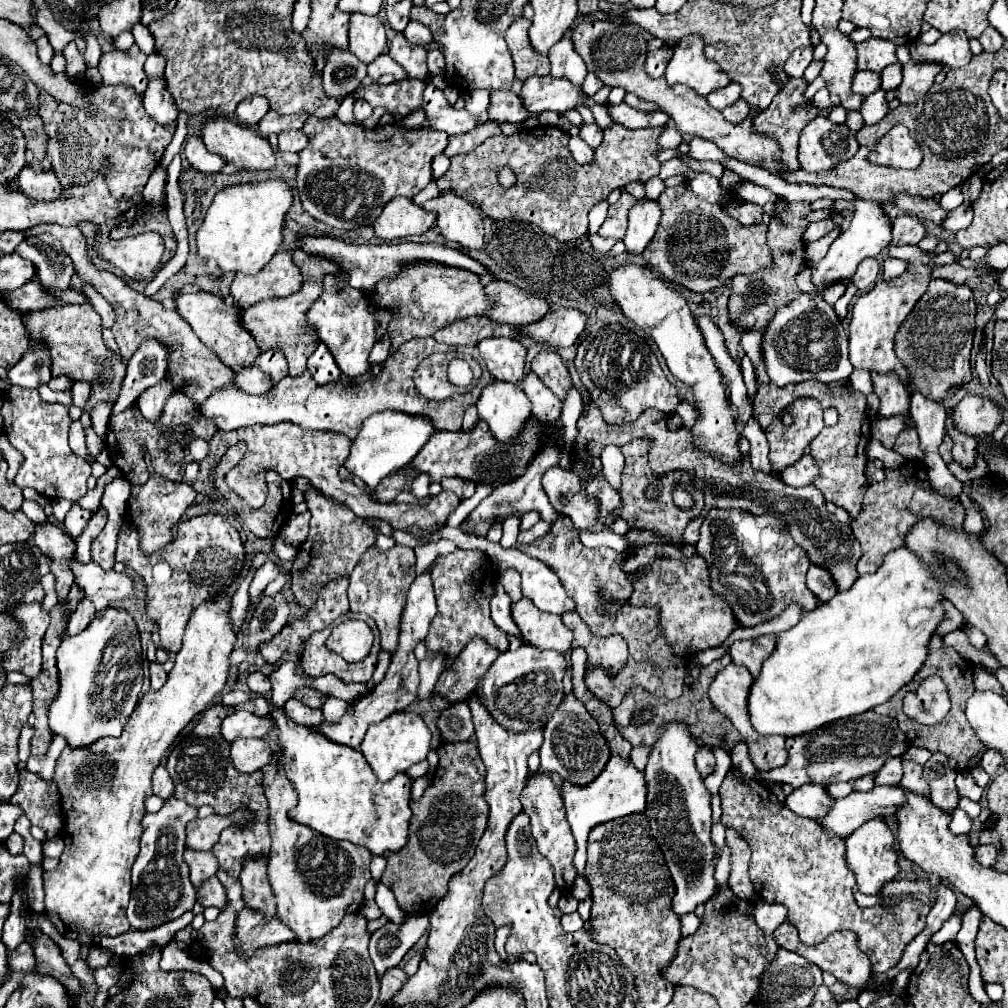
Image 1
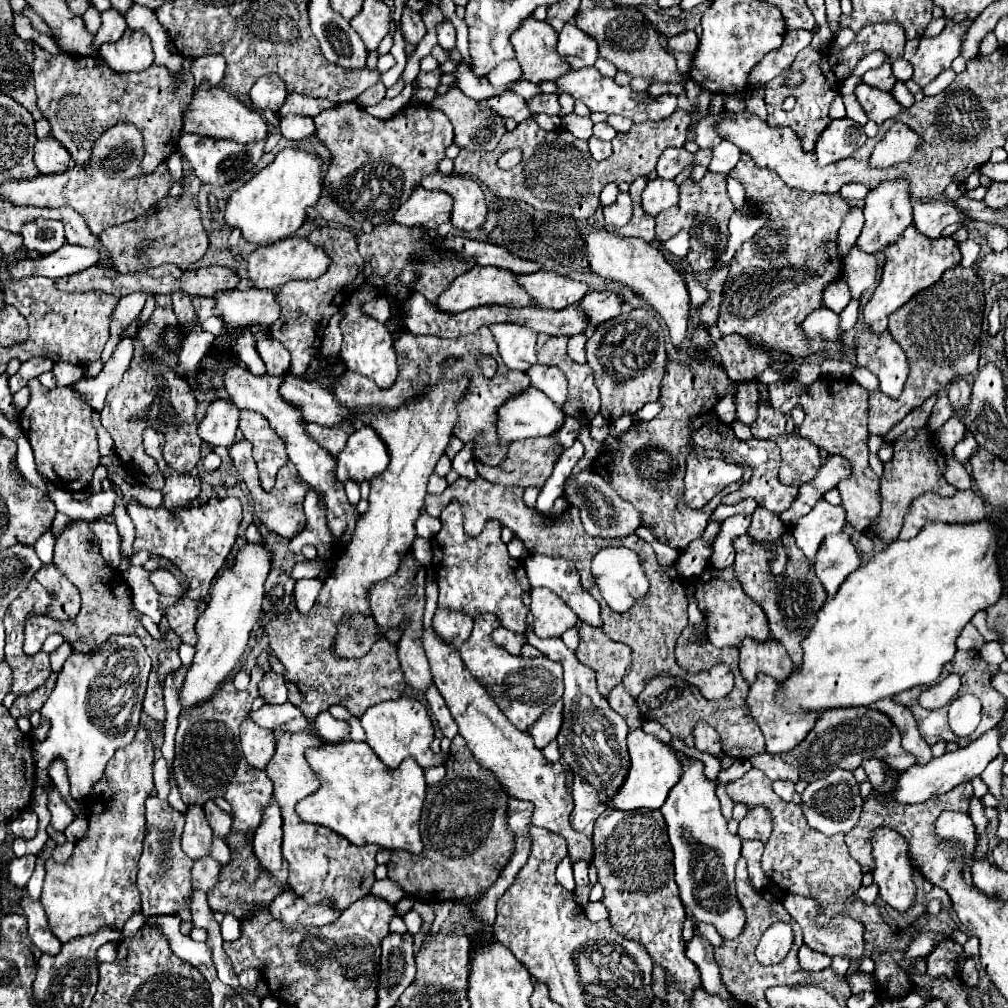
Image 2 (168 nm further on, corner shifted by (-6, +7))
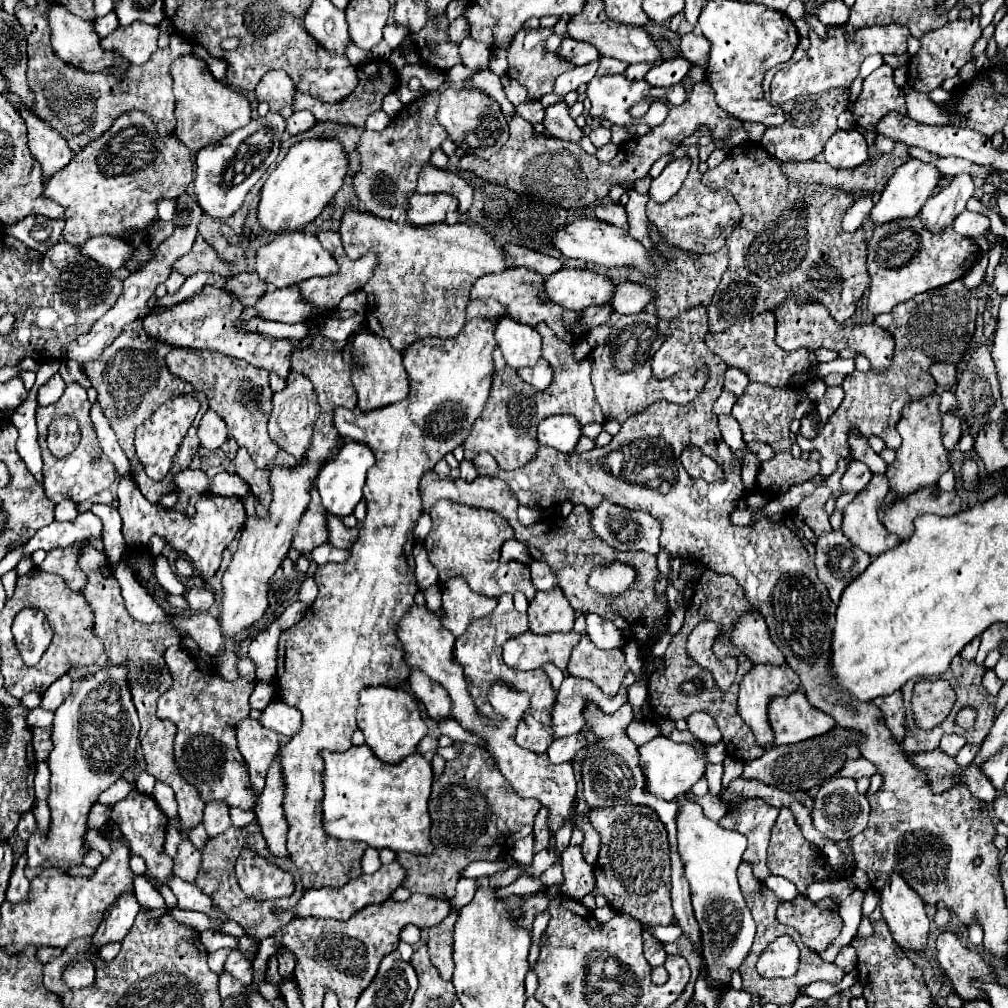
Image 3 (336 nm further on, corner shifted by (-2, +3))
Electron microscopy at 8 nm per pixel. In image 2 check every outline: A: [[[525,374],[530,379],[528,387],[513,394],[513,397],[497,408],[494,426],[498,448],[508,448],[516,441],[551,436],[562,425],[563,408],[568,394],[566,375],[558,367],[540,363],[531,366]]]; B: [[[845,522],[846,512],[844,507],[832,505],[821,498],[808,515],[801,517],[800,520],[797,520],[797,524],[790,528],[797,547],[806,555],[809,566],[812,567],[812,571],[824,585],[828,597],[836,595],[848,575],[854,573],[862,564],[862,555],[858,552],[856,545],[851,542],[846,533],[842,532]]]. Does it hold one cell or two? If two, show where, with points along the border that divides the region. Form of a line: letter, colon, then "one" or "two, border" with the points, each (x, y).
A: two, border (530, 384), (532, 383), (536, 386), (555, 405), (562, 409)
B: two, border (841, 532), (828, 533), (822, 539), (812, 567)

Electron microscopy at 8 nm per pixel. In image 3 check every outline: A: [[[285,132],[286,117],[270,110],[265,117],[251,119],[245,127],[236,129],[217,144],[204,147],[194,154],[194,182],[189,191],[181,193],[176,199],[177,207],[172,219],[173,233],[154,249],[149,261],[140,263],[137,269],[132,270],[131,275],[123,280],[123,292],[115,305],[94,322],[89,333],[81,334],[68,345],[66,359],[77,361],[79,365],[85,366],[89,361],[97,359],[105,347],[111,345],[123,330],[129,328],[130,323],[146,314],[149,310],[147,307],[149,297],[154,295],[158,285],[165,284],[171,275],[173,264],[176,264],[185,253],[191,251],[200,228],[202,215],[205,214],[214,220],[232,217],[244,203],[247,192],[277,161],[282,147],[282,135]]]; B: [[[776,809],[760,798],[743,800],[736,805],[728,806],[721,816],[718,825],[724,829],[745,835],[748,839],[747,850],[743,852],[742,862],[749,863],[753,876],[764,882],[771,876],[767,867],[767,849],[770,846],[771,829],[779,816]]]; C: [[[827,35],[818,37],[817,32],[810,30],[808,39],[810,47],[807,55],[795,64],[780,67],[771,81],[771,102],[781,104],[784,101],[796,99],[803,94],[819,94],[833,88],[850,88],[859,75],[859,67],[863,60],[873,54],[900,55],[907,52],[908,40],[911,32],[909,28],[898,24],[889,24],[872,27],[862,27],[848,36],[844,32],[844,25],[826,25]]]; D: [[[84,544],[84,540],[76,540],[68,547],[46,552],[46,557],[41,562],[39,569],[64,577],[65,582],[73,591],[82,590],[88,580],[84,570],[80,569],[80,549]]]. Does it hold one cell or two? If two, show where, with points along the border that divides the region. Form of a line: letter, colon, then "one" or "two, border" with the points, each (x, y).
A: two, border (190, 189), (197, 202), (203, 214)
B: one
C: one
D: one

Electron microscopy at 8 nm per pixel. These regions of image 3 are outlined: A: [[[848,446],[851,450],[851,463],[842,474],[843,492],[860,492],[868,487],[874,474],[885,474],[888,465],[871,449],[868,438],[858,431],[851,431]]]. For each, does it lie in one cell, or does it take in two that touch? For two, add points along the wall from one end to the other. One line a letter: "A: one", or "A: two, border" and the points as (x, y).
A: two, border (852, 460), (862, 460), (874, 473)

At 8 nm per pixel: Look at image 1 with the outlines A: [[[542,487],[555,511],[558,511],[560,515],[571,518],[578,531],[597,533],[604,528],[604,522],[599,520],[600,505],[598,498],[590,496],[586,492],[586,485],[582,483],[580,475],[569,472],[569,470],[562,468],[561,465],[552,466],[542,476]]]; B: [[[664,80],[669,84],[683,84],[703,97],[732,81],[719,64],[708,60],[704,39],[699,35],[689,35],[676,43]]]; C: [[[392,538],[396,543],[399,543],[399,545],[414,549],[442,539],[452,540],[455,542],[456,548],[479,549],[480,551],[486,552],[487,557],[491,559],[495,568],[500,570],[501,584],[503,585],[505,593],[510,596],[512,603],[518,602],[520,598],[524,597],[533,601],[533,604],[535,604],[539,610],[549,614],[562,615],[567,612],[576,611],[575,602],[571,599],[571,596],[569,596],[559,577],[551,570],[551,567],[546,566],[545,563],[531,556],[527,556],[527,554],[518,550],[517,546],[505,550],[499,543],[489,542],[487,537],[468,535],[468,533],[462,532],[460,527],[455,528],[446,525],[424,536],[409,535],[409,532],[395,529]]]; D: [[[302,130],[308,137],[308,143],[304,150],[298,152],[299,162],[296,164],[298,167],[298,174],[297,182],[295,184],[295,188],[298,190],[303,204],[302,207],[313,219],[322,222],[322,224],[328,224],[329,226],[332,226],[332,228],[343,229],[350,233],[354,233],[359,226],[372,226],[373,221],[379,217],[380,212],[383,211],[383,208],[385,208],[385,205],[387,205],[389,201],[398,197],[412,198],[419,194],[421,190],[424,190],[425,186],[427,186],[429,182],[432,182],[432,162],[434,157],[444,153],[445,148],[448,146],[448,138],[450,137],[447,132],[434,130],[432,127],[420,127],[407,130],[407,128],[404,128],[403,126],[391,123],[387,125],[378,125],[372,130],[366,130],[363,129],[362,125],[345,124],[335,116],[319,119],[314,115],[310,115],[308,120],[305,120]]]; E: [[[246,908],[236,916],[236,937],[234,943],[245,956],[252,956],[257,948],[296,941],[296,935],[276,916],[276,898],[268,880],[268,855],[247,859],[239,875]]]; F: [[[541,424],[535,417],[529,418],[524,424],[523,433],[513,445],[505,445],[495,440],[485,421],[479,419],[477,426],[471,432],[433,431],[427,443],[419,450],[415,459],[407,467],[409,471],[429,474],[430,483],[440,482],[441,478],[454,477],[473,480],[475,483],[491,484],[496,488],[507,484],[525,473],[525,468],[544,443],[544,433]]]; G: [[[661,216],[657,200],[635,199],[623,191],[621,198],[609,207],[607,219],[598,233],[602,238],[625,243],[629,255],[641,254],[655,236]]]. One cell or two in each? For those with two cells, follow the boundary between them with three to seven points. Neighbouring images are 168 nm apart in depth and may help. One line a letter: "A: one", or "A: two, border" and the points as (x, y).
A: one
B: one
C: two, border (500, 571), (510, 567), (517, 572), (521, 578), (522, 596)
D: one
E: two, border (246, 907), (260, 910), (266, 918), (275, 916)
F: one
G: two, border (637, 199), (627, 213), (627, 227), (622, 241)

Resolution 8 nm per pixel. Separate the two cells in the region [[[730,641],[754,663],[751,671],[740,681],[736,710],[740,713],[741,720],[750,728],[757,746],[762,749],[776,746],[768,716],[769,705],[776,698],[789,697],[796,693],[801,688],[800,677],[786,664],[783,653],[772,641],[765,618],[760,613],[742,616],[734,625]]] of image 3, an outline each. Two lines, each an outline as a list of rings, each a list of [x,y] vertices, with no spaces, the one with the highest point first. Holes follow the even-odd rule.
[[[754,612],[734,625],[730,641],[754,664],[786,665],[786,660],[770,637],[765,618]]]
[[[754,664],[751,671],[740,681],[738,703],[736,710],[740,713],[741,720],[745,722],[752,732],[757,746],[762,749],[776,746],[774,731],[769,721],[769,705],[776,698],[789,697],[801,688],[800,677],[790,669],[789,665],[775,666],[767,664]]]

